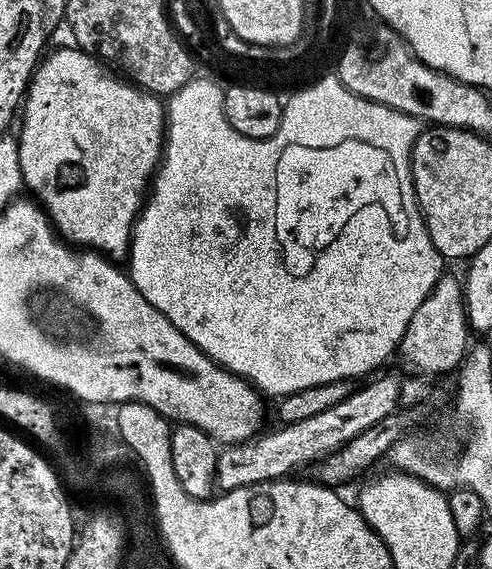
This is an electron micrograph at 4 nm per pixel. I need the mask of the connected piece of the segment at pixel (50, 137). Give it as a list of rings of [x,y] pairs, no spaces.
[[[78,48],[70,49],[55,50],[51,55],[48,53],[35,67],[35,72],[31,76],[31,84],[27,87],[25,101],[21,106],[23,127],[19,130],[19,142],[17,138],[17,170],[23,173],[23,182],[32,190],[30,193],[33,195],[34,201],[46,210],[47,217],[50,218],[56,235],[62,238],[64,242],[76,248],[96,251],[112,260],[126,259],[131,249],[131,233],[135,230],[135,220],[143,209],[143,203],[149,193],[149,183],[154,179],[163,156],[165,106],[156,95],[124,80],[118,73],[112,72],[94,54],[86,54],[84,50]]]

